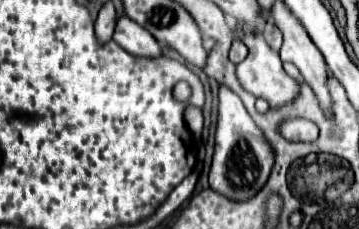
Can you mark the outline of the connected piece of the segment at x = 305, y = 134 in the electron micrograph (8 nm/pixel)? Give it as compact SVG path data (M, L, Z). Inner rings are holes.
M294 118L280 124L280 134L282 138L292 140L292 142L310 142L318 138L318 126L310 120Z

